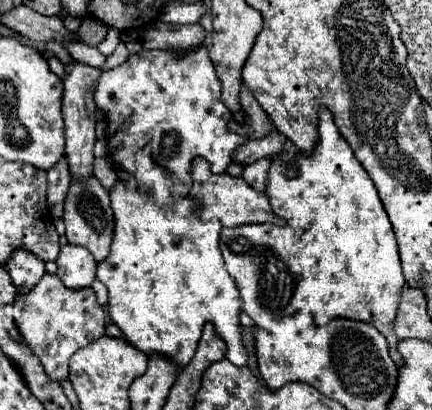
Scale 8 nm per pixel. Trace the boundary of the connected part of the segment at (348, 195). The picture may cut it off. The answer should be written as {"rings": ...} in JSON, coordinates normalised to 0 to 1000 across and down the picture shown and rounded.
{"rings":[[[741,266],[736,324],[741,344],[727,373],[713,383],[690,378],[685,388],[690,432],[667,437],[657,398],[630,398],[616,466],[634,520],[653,534],[667,534],[667,554],[694,554],[694,563],[713,563],[713,573],[722,573],[722,593],[731,593],[731,627],[704,632],[704,754],[694,759],[722,768],[736,798],[755,798],[769,778],[824,778],[856,788],[861,773],[870,773],[884,788],[907,788],[917,778],[940,680],[931,671],[921,593],[903,534],[889,515],[861,437],[782,324],[759,266]]]}

